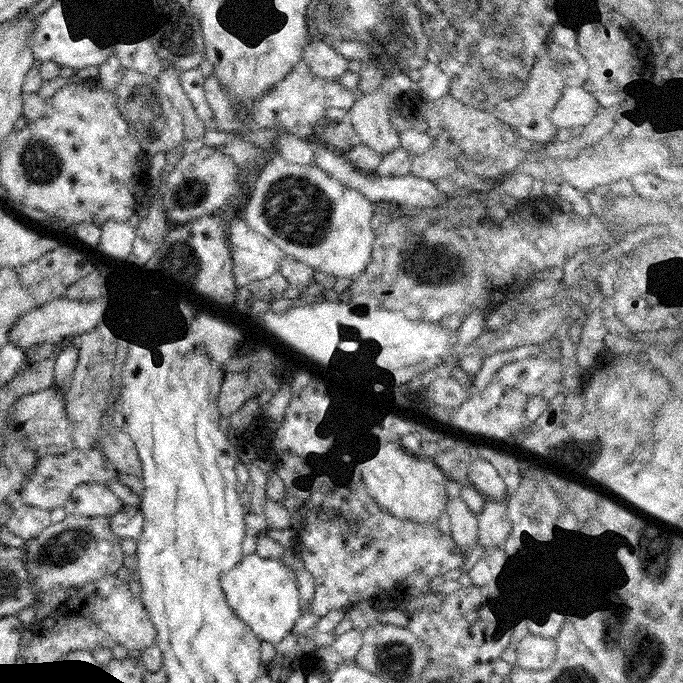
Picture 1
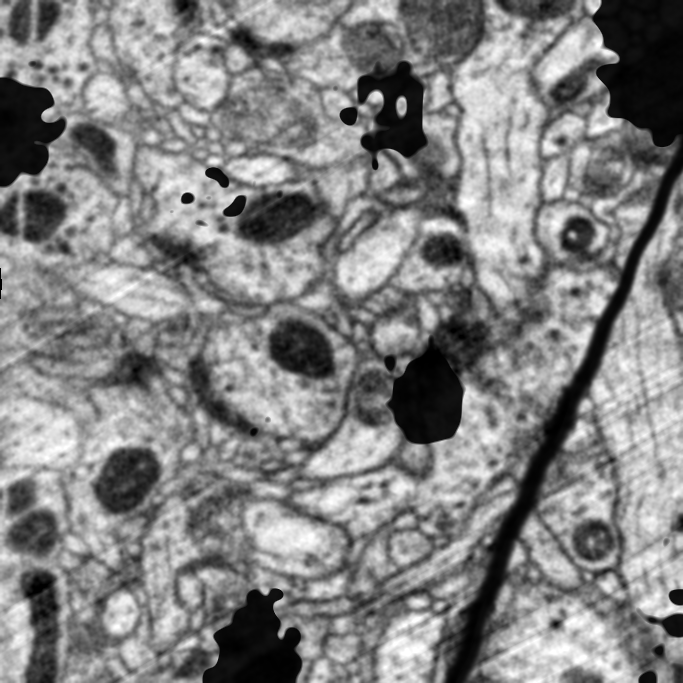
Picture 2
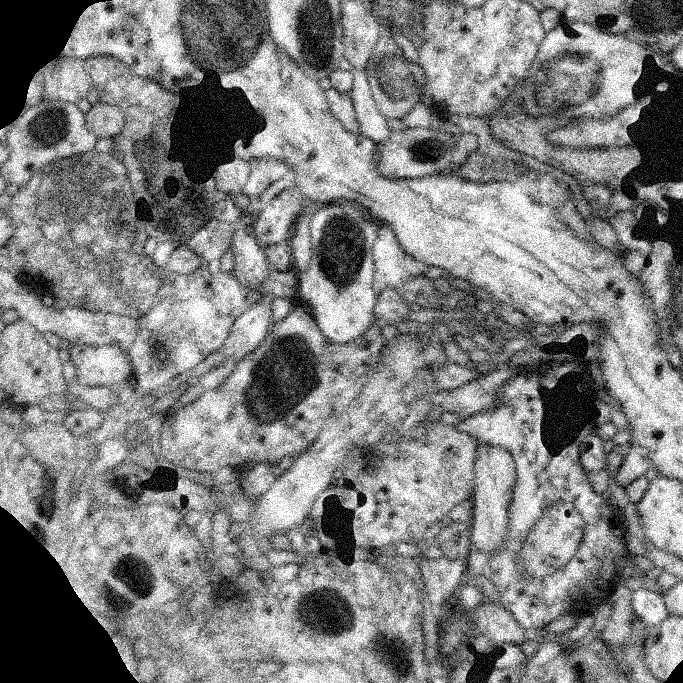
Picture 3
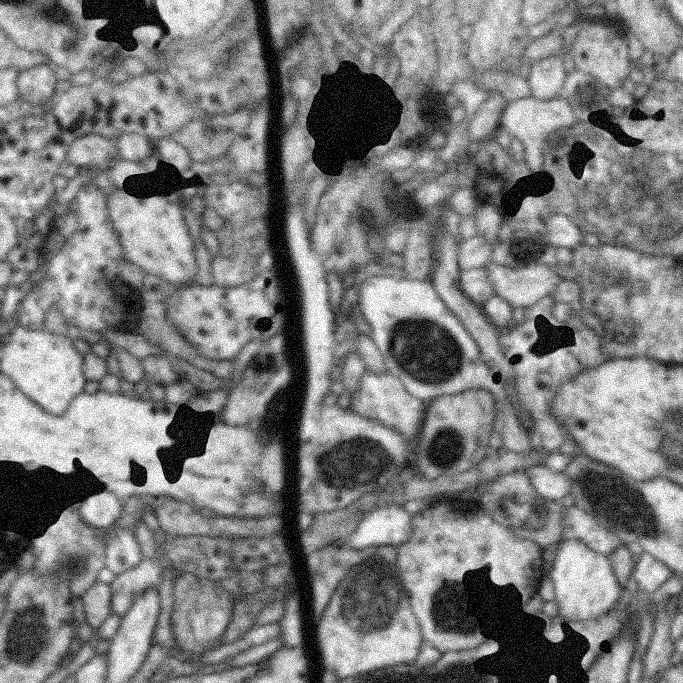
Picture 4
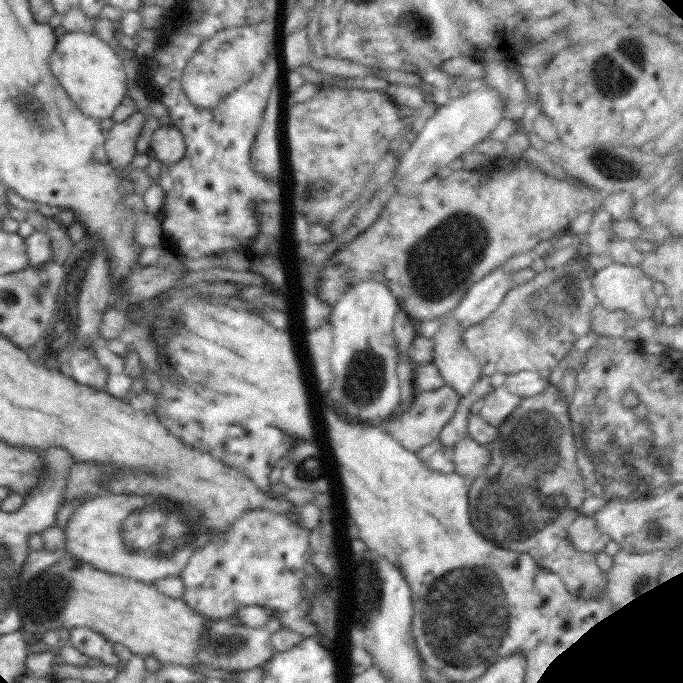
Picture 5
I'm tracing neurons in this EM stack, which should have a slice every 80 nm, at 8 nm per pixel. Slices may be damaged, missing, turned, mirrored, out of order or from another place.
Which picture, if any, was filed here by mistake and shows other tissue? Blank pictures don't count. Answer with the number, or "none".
none

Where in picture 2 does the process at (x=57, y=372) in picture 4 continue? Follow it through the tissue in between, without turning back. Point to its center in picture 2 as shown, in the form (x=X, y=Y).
(x=404, y=656)

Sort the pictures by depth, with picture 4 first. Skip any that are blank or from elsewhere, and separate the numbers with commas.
4, 1, 3, 5, 2

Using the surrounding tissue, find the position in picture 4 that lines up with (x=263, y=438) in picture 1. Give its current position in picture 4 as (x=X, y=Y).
(x=197, y=378)

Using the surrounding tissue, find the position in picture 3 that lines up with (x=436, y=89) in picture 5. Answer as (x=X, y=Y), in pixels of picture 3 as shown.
(x=301, y=546)

